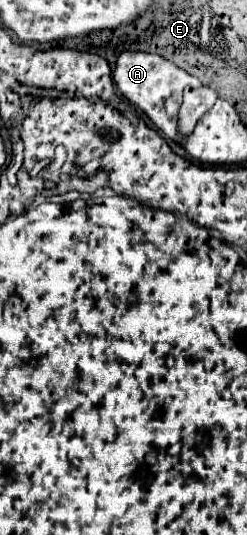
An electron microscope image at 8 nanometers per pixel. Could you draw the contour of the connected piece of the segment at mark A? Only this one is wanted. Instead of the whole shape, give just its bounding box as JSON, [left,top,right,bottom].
[113,51,201,139]

